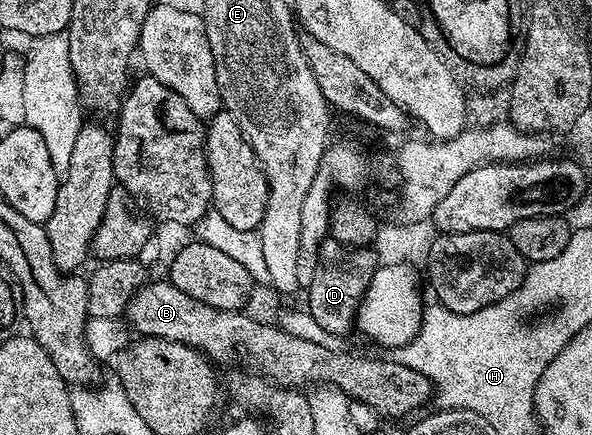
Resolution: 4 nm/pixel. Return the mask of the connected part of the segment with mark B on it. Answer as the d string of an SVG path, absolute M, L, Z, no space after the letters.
M162 280L162 282L150 281L148 284L140 286L131 296L123 315L124 321L131 327L132 333L137 336L148 336L150 338L162 338L163 340L175 340L182 342L185 346L192 347L193 350L200 350L214 363L237 362L240 358L246 358L245 362L249 368L260 365L261 371L271 382L278 386L290 388L313 388L322 382L330 386L336 386L352 401L362 402L375 412L381 415L382 419L405 418L408 414L416 415L417 409L425 405L428 400L434 397L433 385L419 372L413 368L407 368L396 360L385 360L383 358L364 358L361 354L341 354L340 349L323 344L311 344L308 340L301 340L296 336L288 335L281 330L277 324L257 323L251 316L240 310L216 310L211 308L211 304L203 304L187 292L179 292L172 282Z

